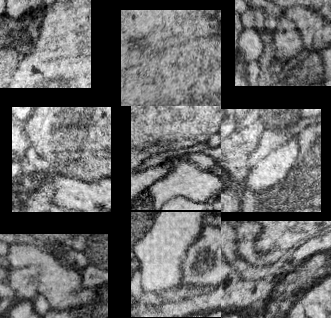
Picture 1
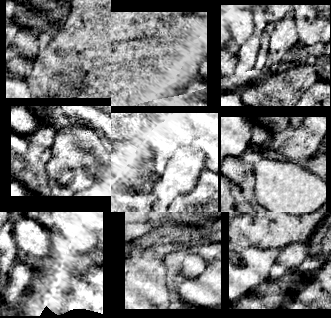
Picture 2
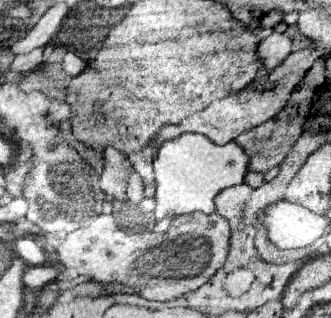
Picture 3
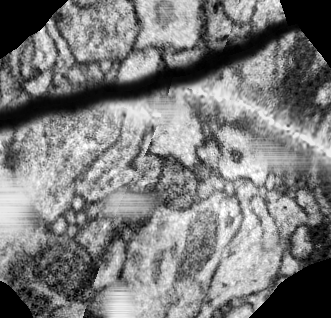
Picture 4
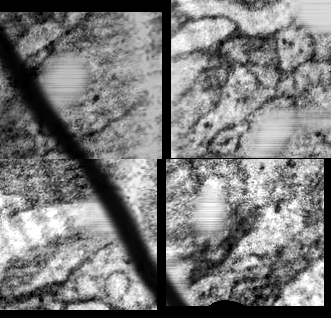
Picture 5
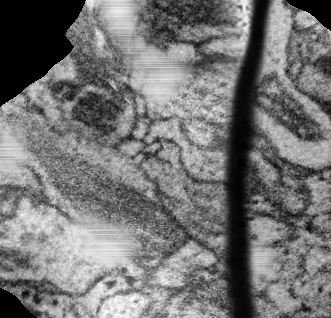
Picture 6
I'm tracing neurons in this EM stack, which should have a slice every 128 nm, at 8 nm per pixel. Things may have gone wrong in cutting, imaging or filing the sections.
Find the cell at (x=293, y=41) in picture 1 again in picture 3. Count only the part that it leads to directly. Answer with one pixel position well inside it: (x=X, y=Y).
(x=270, y=143)

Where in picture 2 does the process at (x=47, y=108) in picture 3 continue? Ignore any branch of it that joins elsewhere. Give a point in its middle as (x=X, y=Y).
(x=77, y=156)

